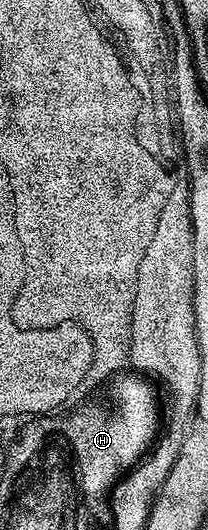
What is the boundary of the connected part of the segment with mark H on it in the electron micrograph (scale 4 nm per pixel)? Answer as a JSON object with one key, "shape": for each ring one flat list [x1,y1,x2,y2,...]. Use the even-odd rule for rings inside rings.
{"shape":[[129,372,118,377,108,390,108,406,100,406,94,410,72,414,68,420,72,437,75,439,76,449,79,451,78,468,82,485,85,487,90,503,98,504,103,501,102,490,110,488,119,479,120,473,129,471,139,463,155,443,162,426,162,412,158,408,158,396,153,387,155,385,143,375]]}

